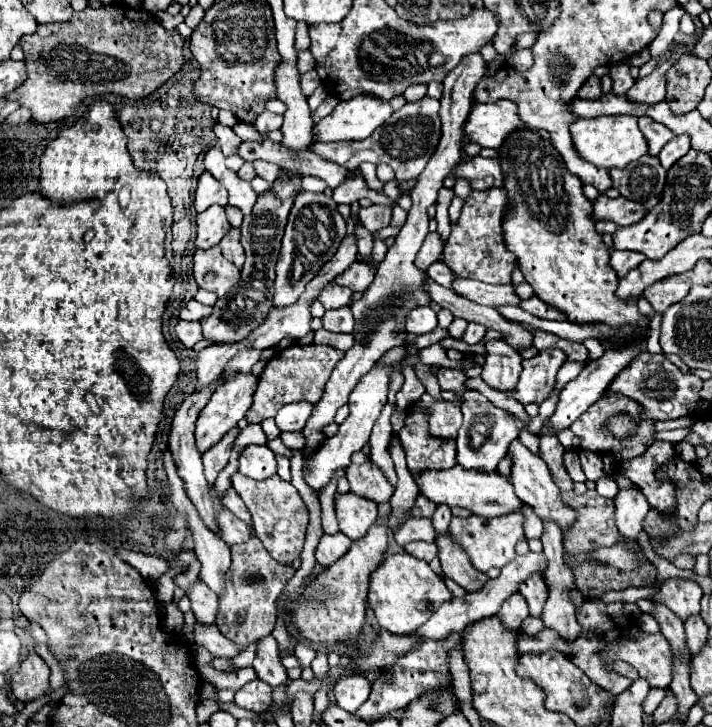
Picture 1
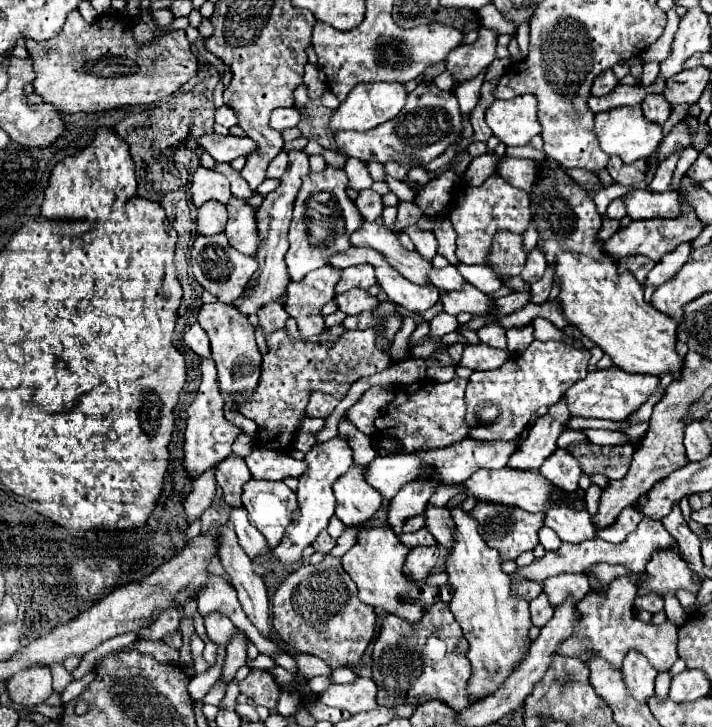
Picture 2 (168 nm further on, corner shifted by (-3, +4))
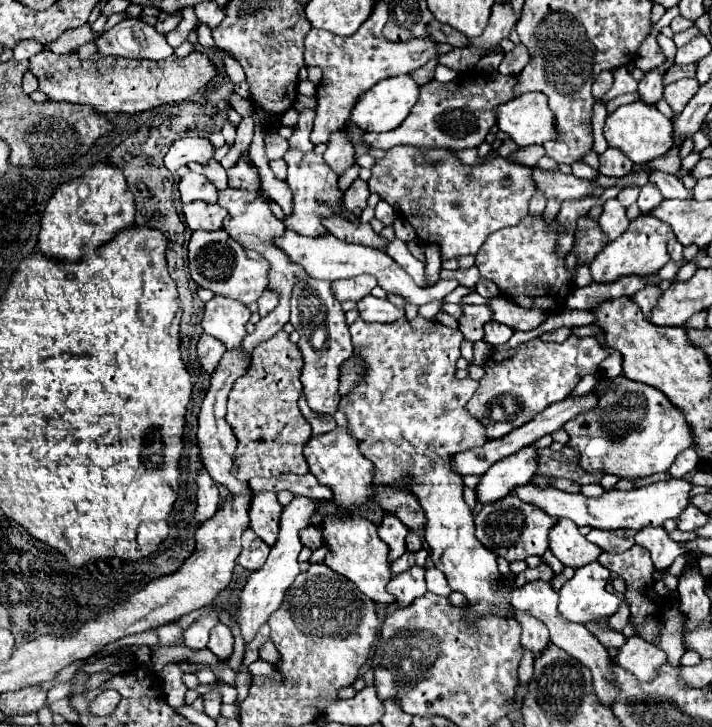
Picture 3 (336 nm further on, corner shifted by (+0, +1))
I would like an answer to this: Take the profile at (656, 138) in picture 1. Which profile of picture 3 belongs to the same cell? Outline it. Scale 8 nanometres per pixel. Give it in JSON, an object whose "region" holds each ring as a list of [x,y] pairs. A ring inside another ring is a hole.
{"region":[[[657,67],[655,71],[651,73],[645,73],[645,77],[639,81],[639,95],[641,99],[647,103],[647,105],[657,105],[657,101],[663,99],[663,83],[661,83],[661,77],[663,77],[665,69],[663,67]]]}

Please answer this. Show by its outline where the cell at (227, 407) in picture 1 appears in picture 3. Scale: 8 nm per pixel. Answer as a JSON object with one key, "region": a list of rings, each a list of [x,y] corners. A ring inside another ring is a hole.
{"region":[[[213,297],[209,303],[205,303],[201,327],[203,333],[219,339],[227,351],[243,351],[243,339],[247,335],[245,325],[249,317],[251,311],[243,303],[225,297]]]}

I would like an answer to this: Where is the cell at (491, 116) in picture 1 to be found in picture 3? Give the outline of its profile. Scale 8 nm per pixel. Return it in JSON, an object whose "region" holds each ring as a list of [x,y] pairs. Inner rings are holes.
{"region":[[[523,93],[517,99],[511,99],[495,109],[497,113],[497,127],[507,133],[519,147],[523,145],[541,145],[547,139],[555,137],[555,123],[553,113],[547,107],[547,97],[543,93]]]}

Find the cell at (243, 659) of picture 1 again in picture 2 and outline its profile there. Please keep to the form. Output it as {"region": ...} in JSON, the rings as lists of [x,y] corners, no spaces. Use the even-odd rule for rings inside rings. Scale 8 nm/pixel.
{"region":[[[219,680],[201,700],[204,704],[218,706],[226,693],[227,684]]]}

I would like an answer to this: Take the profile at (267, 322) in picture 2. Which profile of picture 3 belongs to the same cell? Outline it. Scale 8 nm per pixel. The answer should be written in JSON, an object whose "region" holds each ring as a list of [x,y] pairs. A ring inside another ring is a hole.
{"region":[[[265,291],[265,293],[263,293],[259,299],[257,299],[257,303],[259,303],[259,311],[257,311],[257,313],[259,313],[261,317],[265,317],[267,313],[271,313],[271,311],[275,309],[277,301],[279,301],[279,299],[277,299],[277,295],[275,295],[275,293]]]}

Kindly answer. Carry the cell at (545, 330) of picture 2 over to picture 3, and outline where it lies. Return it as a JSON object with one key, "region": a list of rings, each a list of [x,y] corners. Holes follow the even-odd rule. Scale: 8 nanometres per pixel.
{"region":[[[505,297],[491,299],[489,303],[491,303],[491,309],[495,313],[493,321],[505,323],[505,325],[519,329],[519,331],[535,329],[547,319],[547,313],[541,313],[541,309],[525,309],[525,307],[515,305],[513,301],[507,301]]]}

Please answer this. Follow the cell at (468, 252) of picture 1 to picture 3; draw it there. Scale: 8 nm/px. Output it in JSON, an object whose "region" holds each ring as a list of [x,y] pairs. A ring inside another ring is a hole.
{"region":[[[395,147],[371,171],[373,177],[367,181],[369,191],[379,193],[393,207],[399,205],[401,217],[413,225],[417,237],[425,243],[439,245],[443,259],[475,255],[485,243],[485,237],[497,229],[521,223],[529,215],[529,199],[535,193],[529,167],[509,163],[503,157],[493,157],[471,167],[447,149]],[[417,153],[427,155],[425,165],[413,161]]]}

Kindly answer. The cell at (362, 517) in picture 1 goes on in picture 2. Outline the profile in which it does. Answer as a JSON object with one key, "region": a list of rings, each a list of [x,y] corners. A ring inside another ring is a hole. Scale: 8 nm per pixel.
{"region":[[[352,464],[332,486],[336,496],[336,516],[344,522],[344,526],[358,526],[366,522],[382,504],[380,492],[366,482],[366,474],[368,466]]]}

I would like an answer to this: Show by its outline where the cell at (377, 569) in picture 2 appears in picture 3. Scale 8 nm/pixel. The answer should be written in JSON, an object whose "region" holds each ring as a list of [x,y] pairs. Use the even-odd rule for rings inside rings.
{"region":[[[333,515],[323,521],[323,537],[329,545],[329,555],[325,557],[325,565],[333,571],[341,573],[349,581],[357,585],[361,593],[365,593],[377,605],[391,605],[393,595],[387,593],[387,583],[391,581],[391,563],[389,563],[389,547],[379,539],[377,527],[359,517],[359,515]]]}

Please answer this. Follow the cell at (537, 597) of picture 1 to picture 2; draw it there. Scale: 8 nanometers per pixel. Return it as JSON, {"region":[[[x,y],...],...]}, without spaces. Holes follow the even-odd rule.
{"region":[[[544,592],[530,602],[530,614],[532,614],[532,624],[538,626],[538,628],[542,628],[552,618],[554,610],[552,610],[548,596]]]}

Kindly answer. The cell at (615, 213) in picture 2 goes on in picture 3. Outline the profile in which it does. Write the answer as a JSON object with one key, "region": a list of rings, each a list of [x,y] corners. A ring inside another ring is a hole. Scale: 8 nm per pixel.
{"region":[[[627,187],[627,189],[623,189],[623,191],[617,195],[617,199],[619,199],[625,207],[631,207],[631,205],[637,201],[637,195],[639,195],[639,189],[637,189],[637,187]]]}

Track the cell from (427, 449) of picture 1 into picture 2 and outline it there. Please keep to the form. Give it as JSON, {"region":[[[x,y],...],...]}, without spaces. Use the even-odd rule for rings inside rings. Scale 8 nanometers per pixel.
{"region":[[[420,478],[420,482],[412,482],[408,486],[404,486],[394,500],[390,500],[390,508],[388,508],[388,526],[394,530],[394,534],[402,532],[402,526],[408,518],[418,516],[424,512],[424,506],[428,504],[430,496],[436,490],[436,482],[432,482],[432,478]]]}

